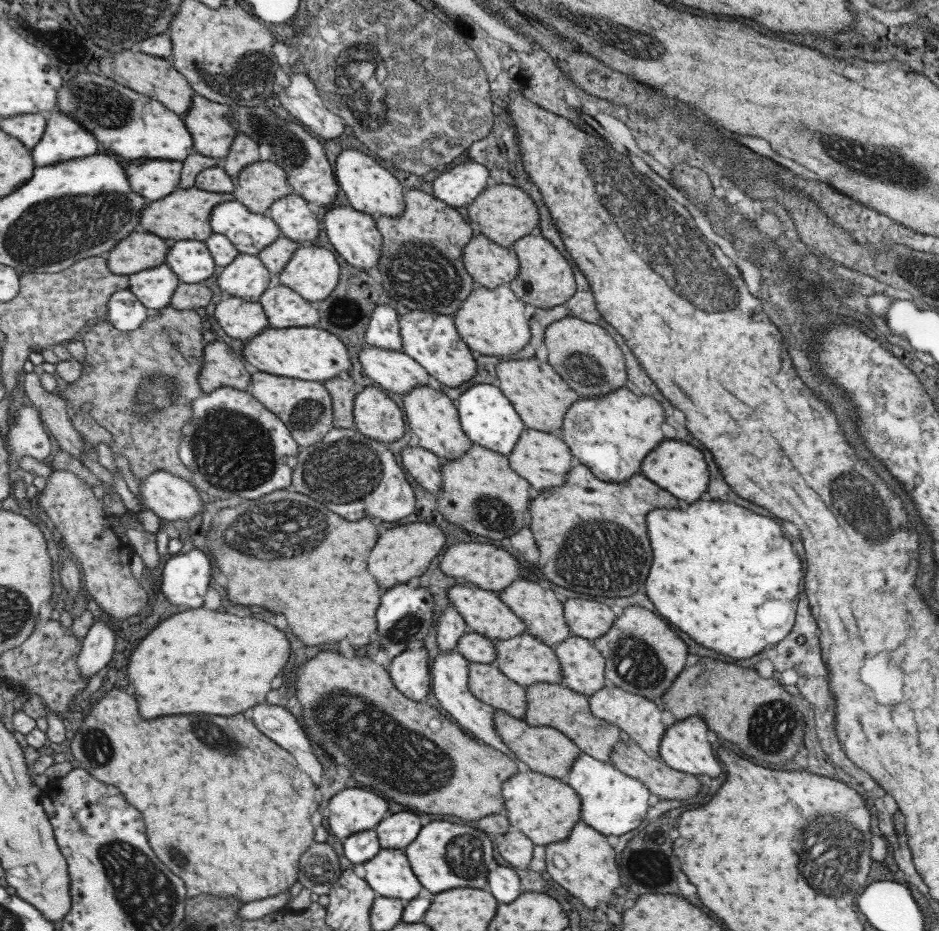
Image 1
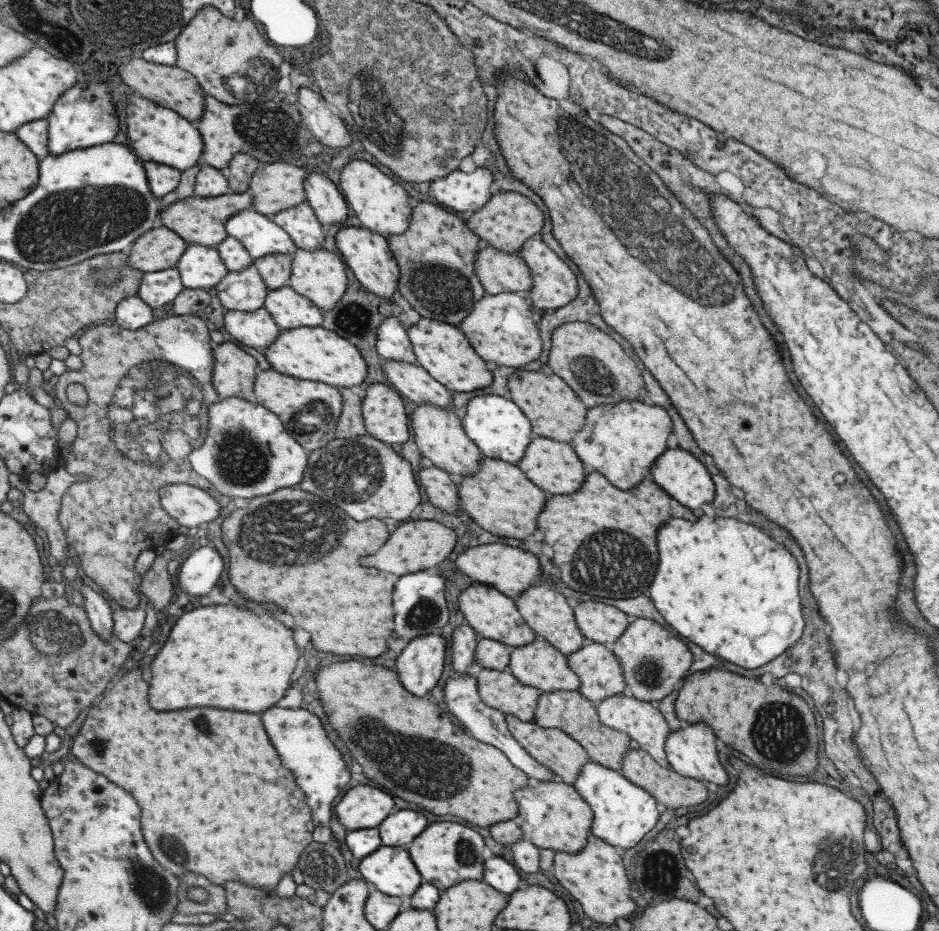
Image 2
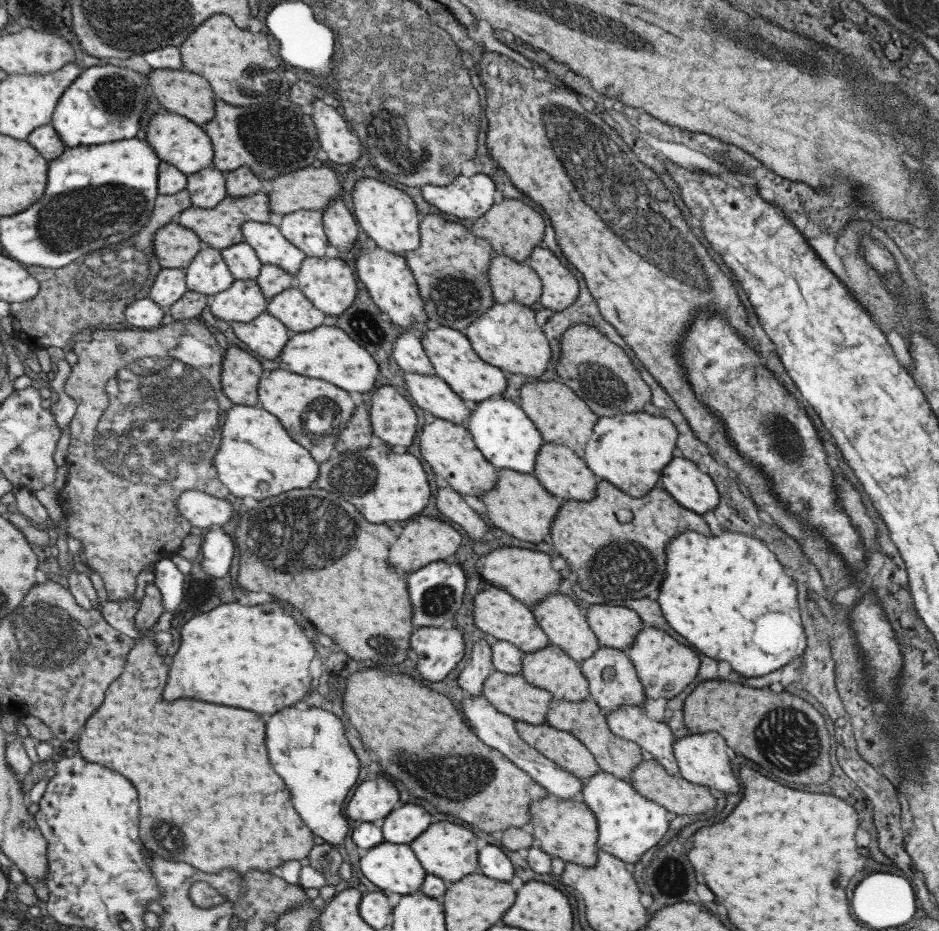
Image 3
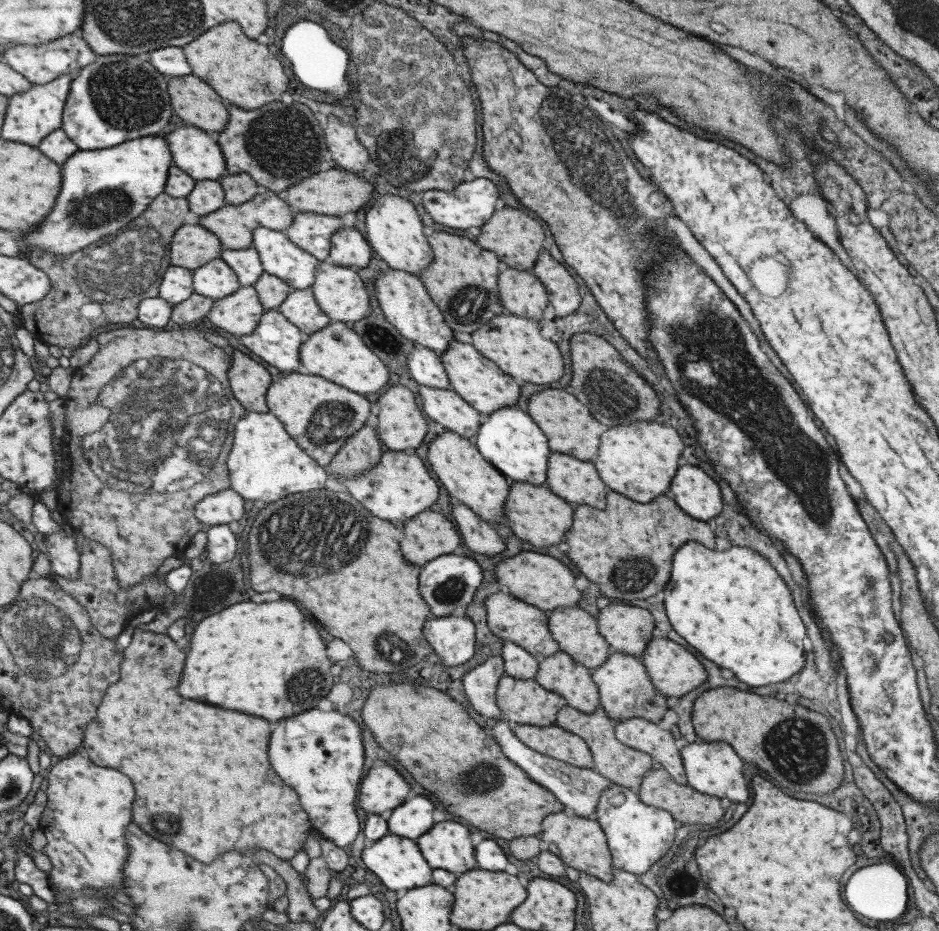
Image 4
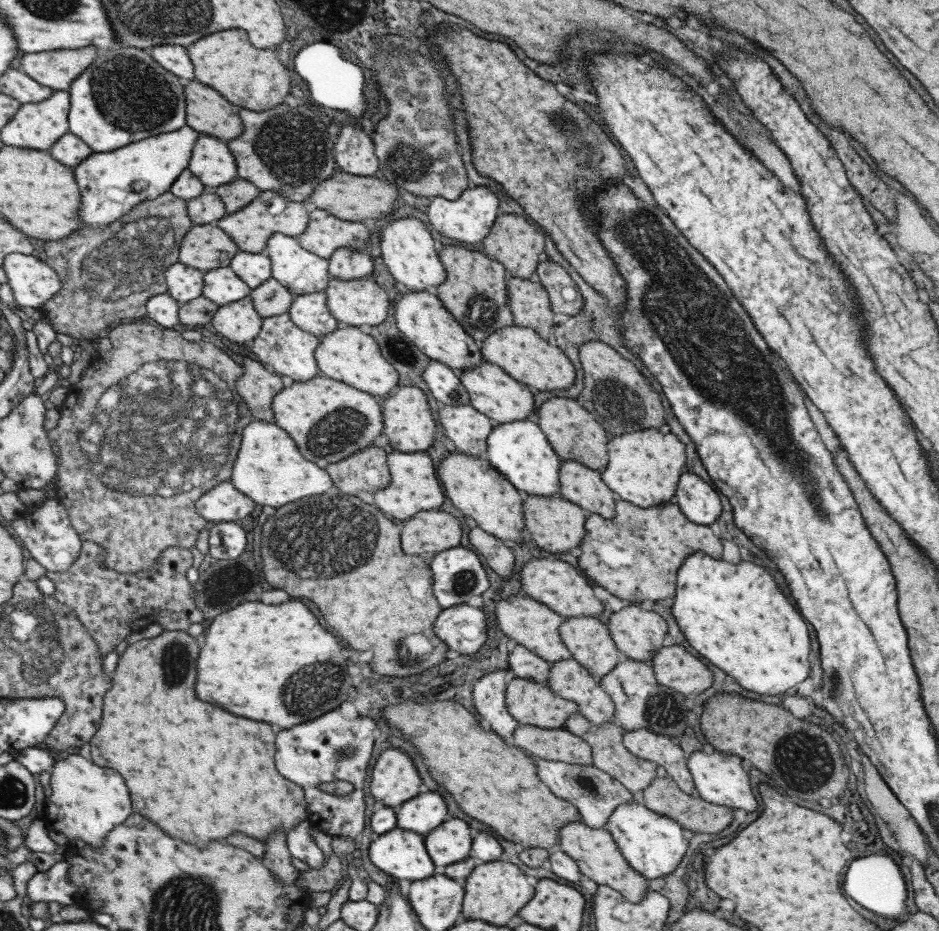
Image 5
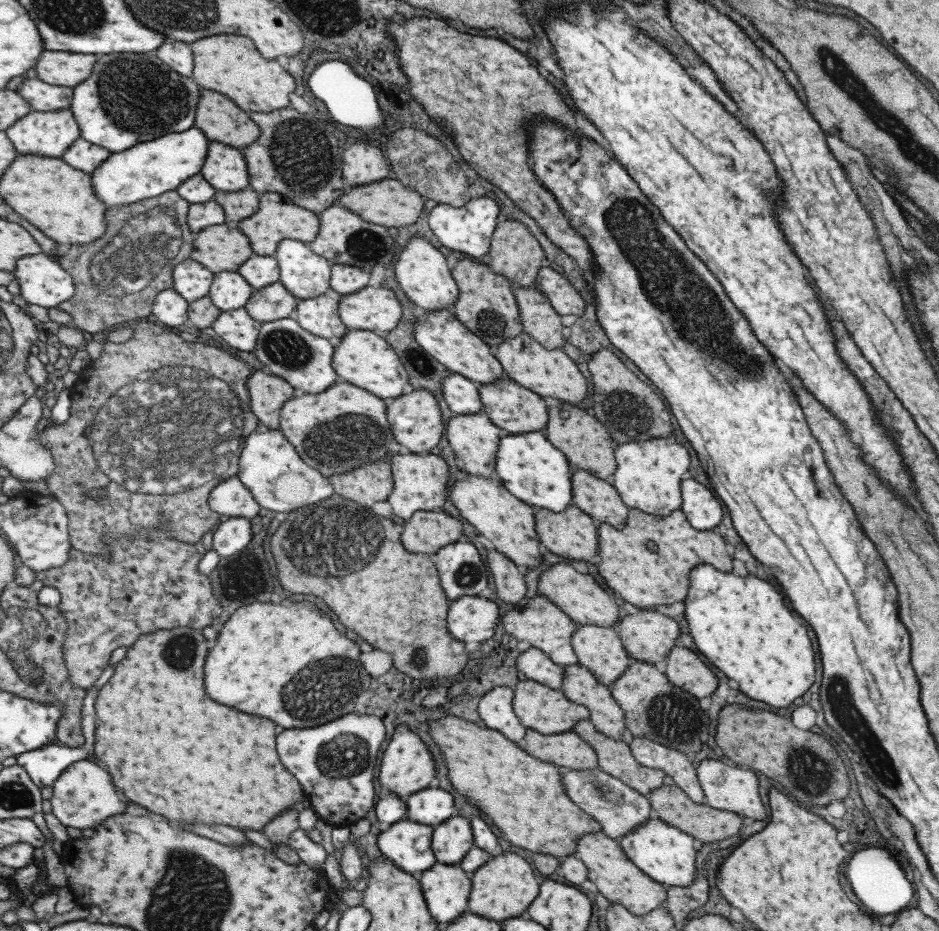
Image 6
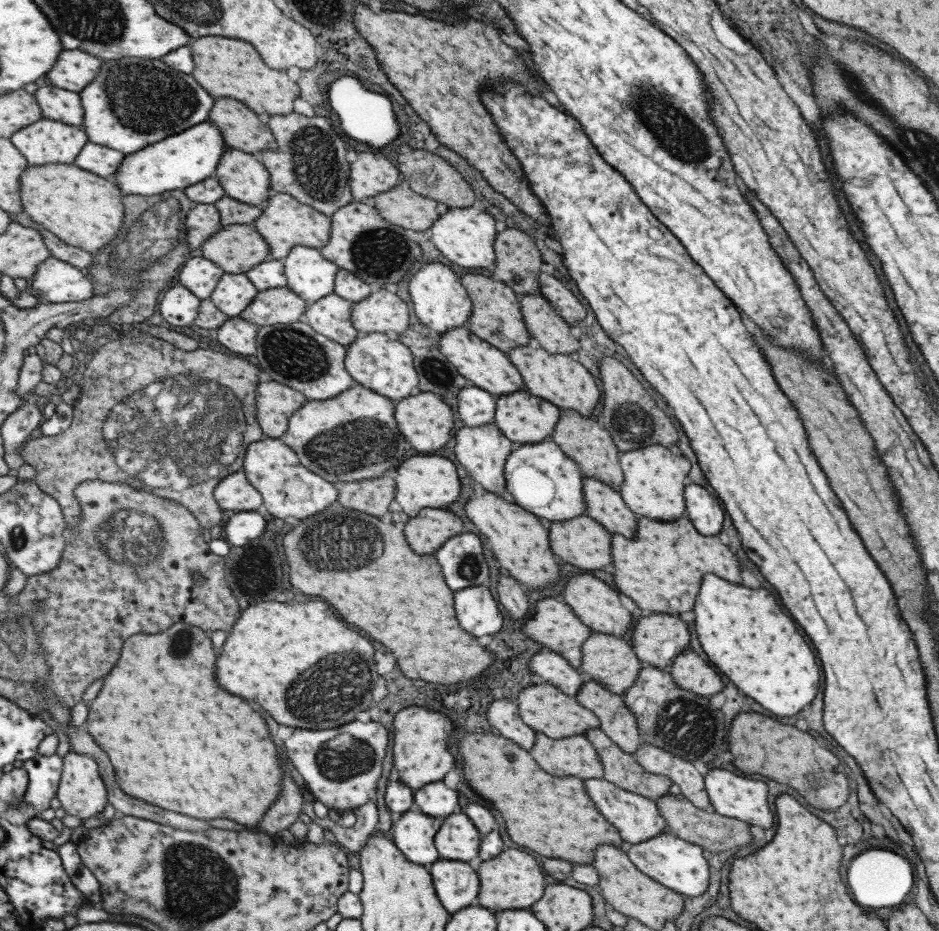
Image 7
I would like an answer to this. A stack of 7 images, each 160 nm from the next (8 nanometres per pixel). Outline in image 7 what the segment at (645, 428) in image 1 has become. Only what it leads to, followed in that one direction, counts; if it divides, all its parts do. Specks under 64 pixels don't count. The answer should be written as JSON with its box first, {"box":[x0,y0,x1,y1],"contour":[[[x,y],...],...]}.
{"box":[618,444,690,521],"contour":[[[653,444],[643,450],[625,452],[618,459],[623,475],[618,493],[632,513],[654,521],[672,521],[685,516],[683,478],[688,476],[690,469],[687,458],[675,456],[664,446]]]}

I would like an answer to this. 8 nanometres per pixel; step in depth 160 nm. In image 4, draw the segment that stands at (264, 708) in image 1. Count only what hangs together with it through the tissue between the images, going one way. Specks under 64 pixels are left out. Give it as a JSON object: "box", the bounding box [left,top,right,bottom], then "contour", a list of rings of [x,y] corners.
{"box":[269,708,363,846],"contour":[[[313,708],[279,720],[269,738],[269,762],[277,776],[295,790],[310,826],[335,846],[351,844],[359,832],[353,800],[363,766],[361,728],[337,711]]]}

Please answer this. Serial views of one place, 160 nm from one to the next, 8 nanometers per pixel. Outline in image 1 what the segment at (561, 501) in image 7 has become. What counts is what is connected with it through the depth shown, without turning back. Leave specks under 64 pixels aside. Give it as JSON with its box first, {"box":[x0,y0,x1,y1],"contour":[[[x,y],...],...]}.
{"box":[455,384,524,456],"contour":[[[475,384],[456,398],[455,408],[458,412],[458,421],[461,430],[469,437],[471,442],[492,450],[497,454],[508,456],[517,442],[524,424],[513,409],[511,402],[494,384]]]}

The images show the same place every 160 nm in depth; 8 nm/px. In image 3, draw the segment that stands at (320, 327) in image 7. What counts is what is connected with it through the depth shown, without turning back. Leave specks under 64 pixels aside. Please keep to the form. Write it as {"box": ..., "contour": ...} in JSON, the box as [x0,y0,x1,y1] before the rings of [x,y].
{"box":[265,286,325,333],"contour":[[[295,286],[267,299],[265,311],[282,322],[290,333],[313,330],[325,318],[325,313],[317,310]]]}

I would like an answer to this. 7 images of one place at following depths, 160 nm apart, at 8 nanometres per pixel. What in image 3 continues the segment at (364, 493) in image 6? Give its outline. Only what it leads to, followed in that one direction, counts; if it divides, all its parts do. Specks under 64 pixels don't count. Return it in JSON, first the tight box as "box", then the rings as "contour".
{"box":[334,404,372,452],"contour":[[[361,404],[354,409],[347,426],[339,431],[334,444],[334,452],[367,448],[371,442],[371,435],[372,428],[370,427],[368,413]]]}

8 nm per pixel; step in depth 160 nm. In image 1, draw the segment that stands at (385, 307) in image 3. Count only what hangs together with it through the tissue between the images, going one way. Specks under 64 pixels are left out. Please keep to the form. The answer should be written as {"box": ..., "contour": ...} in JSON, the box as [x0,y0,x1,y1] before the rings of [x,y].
{"box":[323,207,382,270],"contour":[[[331,207],[325,213],[323,222],[328,242],[347,264],[351,264],[353,268],[359,268],[359,270],[377,267],[382,236],[376,229],[375,220],[371,216],[357,212],[352,207]]]}

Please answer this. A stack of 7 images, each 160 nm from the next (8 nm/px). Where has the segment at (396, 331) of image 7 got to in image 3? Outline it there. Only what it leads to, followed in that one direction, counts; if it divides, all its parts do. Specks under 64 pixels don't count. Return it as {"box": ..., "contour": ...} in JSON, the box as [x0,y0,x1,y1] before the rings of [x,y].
{"box":[293,257,356,316],"contour":[[[306,257],[299,265],[293,286],[297,287],[317,310],[329,316],[339,316],[351,306],[356,294],[353,270],[349,267],[339,258]]]}

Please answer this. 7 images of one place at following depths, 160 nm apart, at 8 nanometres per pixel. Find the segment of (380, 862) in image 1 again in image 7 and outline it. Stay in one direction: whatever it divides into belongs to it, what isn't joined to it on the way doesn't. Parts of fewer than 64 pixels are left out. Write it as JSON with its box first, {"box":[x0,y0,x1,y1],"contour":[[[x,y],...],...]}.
{"box":[389,809,441,867],"contour":[[[412,809],[402,813],[399,819],[393,823],[393,834],[389,835],[389,837],[398,848],[398,851],[409,862],[427,867],[439,858],[438,852],[434,847],[434,834],[438,831],[440,823],[441,819],[427,816],[419,812],[419,810]]]}

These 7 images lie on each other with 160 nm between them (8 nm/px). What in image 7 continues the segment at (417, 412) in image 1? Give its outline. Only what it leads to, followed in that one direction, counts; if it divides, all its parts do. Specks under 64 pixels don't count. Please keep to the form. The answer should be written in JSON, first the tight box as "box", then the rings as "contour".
{"box":[464,490,558,592],"contour":[[[487,490],[481,496],[467,500],[464,511],[467,518],[485,536],[487,544],[491,544],[500,571],[514,578],[527,592],[557,584],[558,559],[550,549],[544,521],[517,506],[507,495],[493,494]]]}

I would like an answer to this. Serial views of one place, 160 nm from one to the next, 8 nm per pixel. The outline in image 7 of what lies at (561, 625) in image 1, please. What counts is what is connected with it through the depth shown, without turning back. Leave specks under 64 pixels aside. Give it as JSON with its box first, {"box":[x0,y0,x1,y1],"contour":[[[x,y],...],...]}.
{"box":[581,632,642,695],"contour":[[[591,632],[581,645],[581,654],[581,670],[605,690],[616,695],[621,695],[635,682],[638,670],[642,666],[632,652],[629,642],[610,634]]]}

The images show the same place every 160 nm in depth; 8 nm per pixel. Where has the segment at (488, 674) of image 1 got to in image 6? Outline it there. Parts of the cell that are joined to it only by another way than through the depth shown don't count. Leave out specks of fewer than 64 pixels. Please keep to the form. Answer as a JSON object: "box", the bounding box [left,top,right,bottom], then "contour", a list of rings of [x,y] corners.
{"box":[512,679,589,735],"contour":[[[527,679],[517,681],[513,688],[512,711],[519,722],[526,728],[549,735],[572,731],[572,726],[579,720],[587,719],[589,711],[583,706],[571,702],[564,694],[556,689]]]}

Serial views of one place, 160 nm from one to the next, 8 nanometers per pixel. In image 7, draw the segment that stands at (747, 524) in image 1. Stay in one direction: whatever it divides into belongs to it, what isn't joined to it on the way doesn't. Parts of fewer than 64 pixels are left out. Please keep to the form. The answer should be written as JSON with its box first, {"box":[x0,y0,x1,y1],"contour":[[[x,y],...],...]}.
{"box":[693,574,819,716],"contour":[[[705,574],[693,612],[695,630],[709,662],[759,706],[777,716],[793,716],[815,698],[819,686],[815,656],[803,636],[797,634],[793,620],[781,612],[767,590],[749,590]]]}

